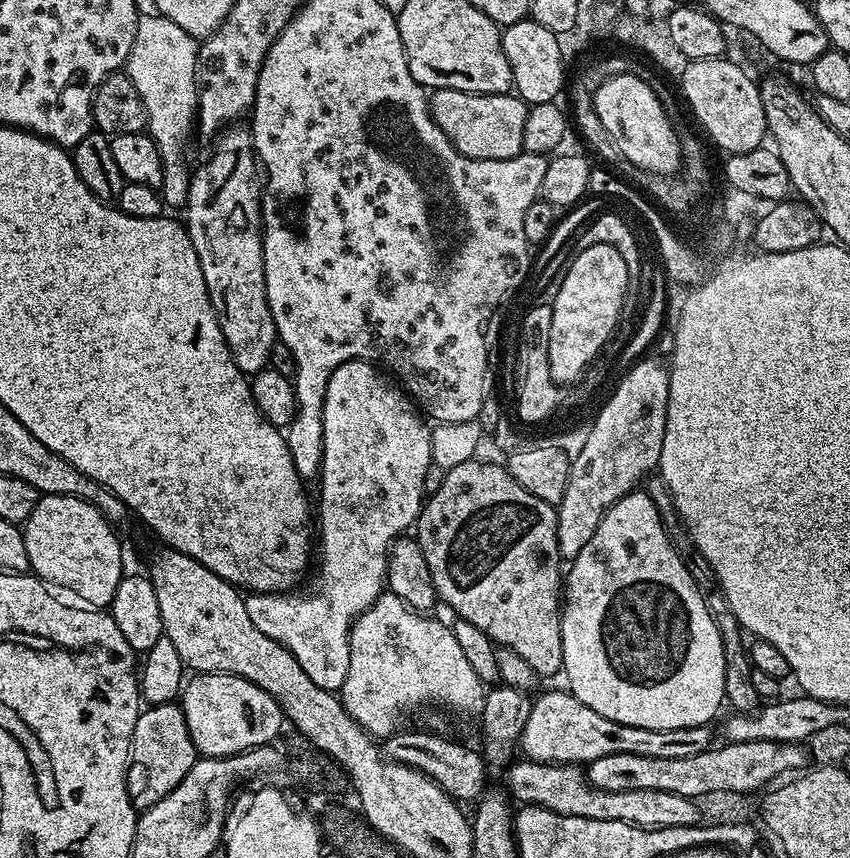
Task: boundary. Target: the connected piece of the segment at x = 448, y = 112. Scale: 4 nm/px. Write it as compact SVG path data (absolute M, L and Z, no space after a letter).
M437 88L428 97L428 108L442 134L466 158L509 160L524 151L522 129L526 126L529 105L515 94L484 96L481 92Z

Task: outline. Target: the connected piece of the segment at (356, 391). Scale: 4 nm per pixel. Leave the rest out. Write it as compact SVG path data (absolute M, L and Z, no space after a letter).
M351 360L342 366L338 366L330 374L326 386L326 398L324 399L324 457L318 473L318 481L320 480L320 512L318 508L320 573L309 582L308 588L301 587L299 590L285 590L283 592L258 592L244 596L246 614L250 614L250 622L254 622L254 626L258 626L258 630L262 630L262 634L266 634L266 638L274 638L274 642L278 642L283 648L290 650L290 654L294 654L298 666L302 666L302 670L306 670L310 682L314 682L314 686L320 686L327 692L337 693L341 690L343 683L346 682L346 673L350 671L350 638L348 634L352 630L353 622L380 597L381 592L385 591L388 579L388 552L392 548L392 543L405 535L420 516L421 507L426 499L423 490L423 478L426 476L426 468L433 462L431 436L432 428L429 421L421 415L417 405L409 399L403 387L393 383L375 363L366 360Z

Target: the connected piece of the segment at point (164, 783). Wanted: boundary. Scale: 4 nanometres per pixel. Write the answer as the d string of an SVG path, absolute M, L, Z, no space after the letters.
M177 703L149 705L140 713L131 735L128 772L125 776L128 796L137 811L144 811L170 792L193 768L198 759L184 710Z

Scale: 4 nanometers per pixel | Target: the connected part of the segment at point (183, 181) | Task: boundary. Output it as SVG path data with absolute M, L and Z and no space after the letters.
M159 14L141 15L138 30L135 32L134 45L131 46L128 60L124 70L129 80L136 87L145 106L147 133L158 146L160 157L163 162L163 186L160 189L161 199L165 207L187 207L189 196L189 182L191 171L186 170L186 156L183 152L188 136L195 127L199 109L199 84L196 81L196 69L199 67L199 41L186 30L170 22L165 16Z

